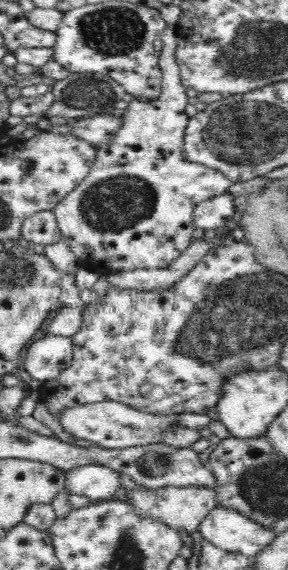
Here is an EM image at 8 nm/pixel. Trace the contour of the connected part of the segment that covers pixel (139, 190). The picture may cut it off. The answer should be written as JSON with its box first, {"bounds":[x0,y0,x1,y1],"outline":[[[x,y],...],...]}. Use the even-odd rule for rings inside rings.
{"bounds":[53,25,233,273],"outline":[[[167,25],[160,31],[159,37],[163,40],[159,56],[162,72],[160,93],[156,99],[138,101],[135,97],[129,102],[123,113],[124,125],[120,128],[120,135],[116,135],[116,141],[107,145],[108,149],[97,149],[98,157],[95,157],[96,163],[92,165],[88,176],[53,210],[64,242],[75,253],[79,265],[98,273],[168,267],[191,245],[191,236],[195,231],[192,224],[194,207],[202,201],[227,193],[227,188],[233,183],[218,170],[186,161],[182,156],[190,117],[184,112],[188,97],[181,82],[176,57],[180,36],[175,26]]]}

